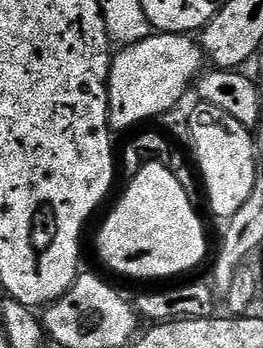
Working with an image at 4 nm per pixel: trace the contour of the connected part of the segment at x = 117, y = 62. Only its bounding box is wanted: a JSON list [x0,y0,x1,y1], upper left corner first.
[109,32,207,131]

